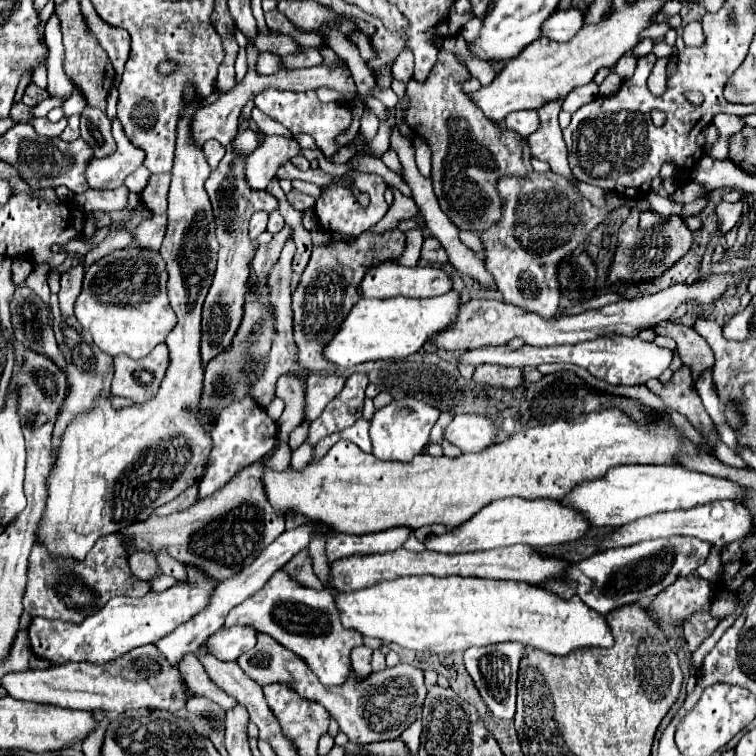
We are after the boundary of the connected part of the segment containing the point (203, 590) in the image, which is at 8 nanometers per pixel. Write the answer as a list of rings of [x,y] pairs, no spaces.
[[[189,566],[189,582],[177,584],[165,592],[149,592],[143,598],[117,596],[111,598],[103,610],[87,616],[81,624],[69,624],[61,620],[45,620],[33,618],[29,632],[31,650],[39,654],[39,658],[49,660],[51,664],[67,664],[67,662],[91,662],[91,664],[107,664],[123,654],[131,652],[137,646],[153,644],[157,638],[173,632],[179,624],[187,622],[197,610],[205,608],[215,584],[205,578],[205,574],[193,566]]]

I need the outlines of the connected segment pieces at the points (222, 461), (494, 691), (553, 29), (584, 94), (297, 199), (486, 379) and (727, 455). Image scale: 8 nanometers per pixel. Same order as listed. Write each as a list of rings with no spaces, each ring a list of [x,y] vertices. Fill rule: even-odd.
[[[247,396],[241,402],[229,404],[219,414],[217,422],[211,428],[211,438],[213,438],[213,450],[211,450],[205,474],[197,483],[198,499],[212,495],[223,488],[243,466],[249,466],[255,460],[263,458],[275,445],[277,424],[251,396]]]
[[[503,642],[493,646],[481,646],[481,648],[469,648],[465,650],[465,666],[471,674],[475,686],[479,688],[485,704],[489,710],[503,720],[513,720],[515,714],[515,682],[517,682],[517,666],[523,656],[525,646],[519,642]]]
[[[575,8],[557,10],[545,20],[545,26],[541,28],[541,36],[555,42],[565,42],[573,38],[581,28],[583,28],[583,14],[579,10]]]
[[[595,82],[587,84],[587,86],[579,86],[579,88],[575,88],[575,90],[571,90],[571,92],[567,94],[567,98],[563,100],[563,110],[573,114],[573,112],[577,112],[581,106],[589,104],[597,94],[599,94],[599,88],[597,88]]]
[[[293,188],[293,190],[287,194],[287,202],[289,202],[293,208],[297,208],[299,212],[305,212],[305,210],[311,210],[311,208],[313,208],[315,198]]]
[[[481,364],[477,366],[473,380],[477,384],[489,384],[489,386],[499,386],[499,388],[519,388],[523,384],[523,372],[519,368]]]
[[[719,442],[715,456],[717,456],[723,464],[729,464],[729,466],[733,466],[733,468],[751,468],[749,464],[745,464],[731,448],[729,448],[727,444],[723,444],[723,442]]]

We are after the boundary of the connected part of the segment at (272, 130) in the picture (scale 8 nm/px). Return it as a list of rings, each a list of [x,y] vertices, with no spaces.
[[[253,110],[251,112],[251,116],[253,116],[253,120],[257,122],[257,126],[265,132],[265,134],[277,134],[277,136],[291,136],[291,132],[289,130],[285,130],[285,126],[281,126],[279,122],[275,122],[275,120],[271,120],[269,116],[265,116],[263,112],[260,110]]]

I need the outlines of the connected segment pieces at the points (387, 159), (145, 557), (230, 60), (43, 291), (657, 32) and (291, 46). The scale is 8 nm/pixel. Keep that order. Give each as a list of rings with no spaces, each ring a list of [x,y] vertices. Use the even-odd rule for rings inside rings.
[[[389,148],[389,150],[387,150],[387,152],[383,154],[381,160],[388,168],[400,174],[403,177],[402,165],[398,159],[396,152],[393,149]]]
[[[133,552],[129,556],[129,566],[131,566],[131,572],[143,582],[151,582],[163,574],[155,556],[149,552]]]
[[[225,52],[225,58],[219,66],[219,76],[215,80],[217,94],[225,94],[225,92],[233,90],[233,86],[235,86],[235,70],[233,70],[235,58],[237,58],[237,52]]]
[[[37,266],[31,276],[25,280],[25,284],[29,284],[29,288],[35,290],[37,296],[41,296],[45,302],[49,302],[49,286],[47,286],[47,268],[45,266]]]
[[[661,23],[661,24],[653,24],[650,28],[644,30],[640,34],[641,40],[645,38],[650,38],[652,40],[659,40],[665,36],[665,34],[671,29],[672,27],[669,24]]]
[[[257,32],[255,36],[255,46],[259,52],[273,52],[277,56],[285,56],[285,54],[295,54],[299,48],[299,44],[289,36],[289,34],[281,34],[281,32]]]

